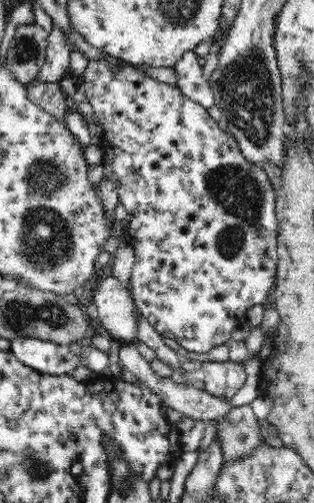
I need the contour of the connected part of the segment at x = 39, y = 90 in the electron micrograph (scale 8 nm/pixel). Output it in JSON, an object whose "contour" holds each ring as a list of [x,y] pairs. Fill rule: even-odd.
{"contour":[[[58,82],[51,83],[26,83],[29,99],[42,107],[48,114],[54,116],[58,121],[66,122],[68,102],[70,101]]]}

